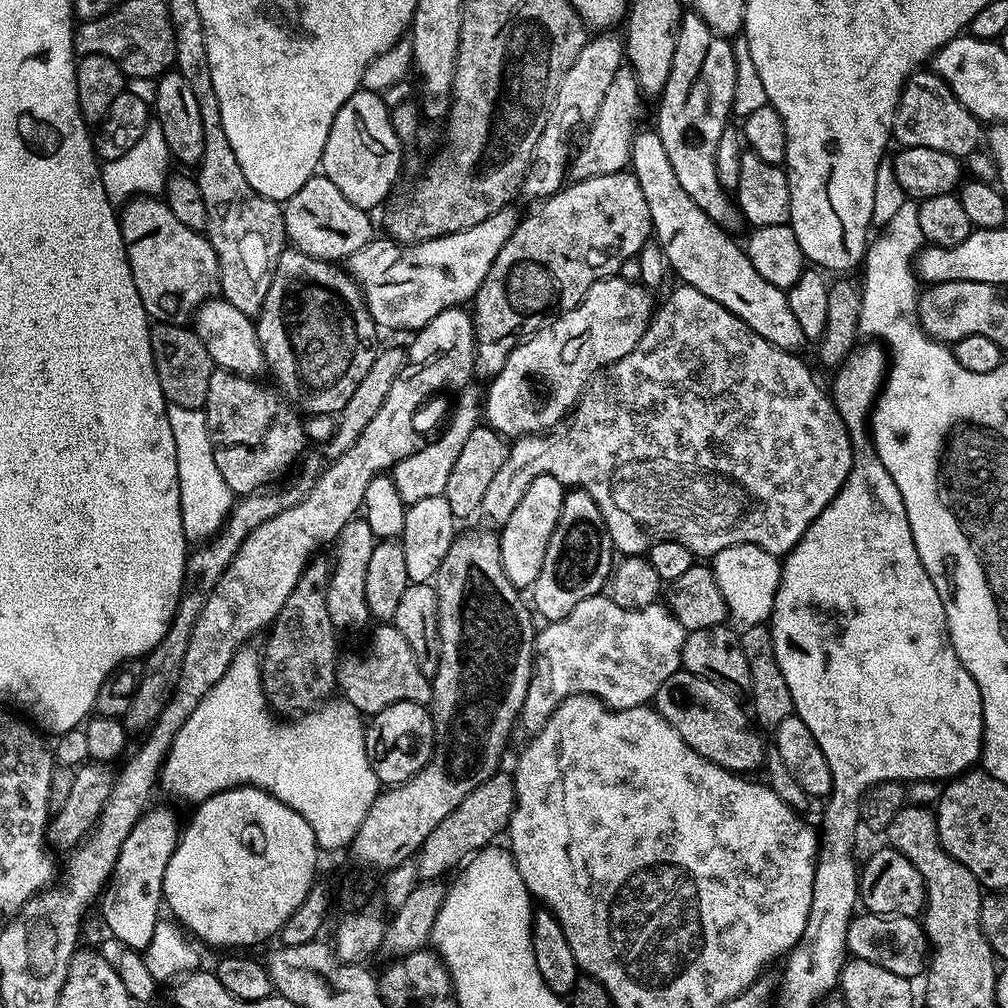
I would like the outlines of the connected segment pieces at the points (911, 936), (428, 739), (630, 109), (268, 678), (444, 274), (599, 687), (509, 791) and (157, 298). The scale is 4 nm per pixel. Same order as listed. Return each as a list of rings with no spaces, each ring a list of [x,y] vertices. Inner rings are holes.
[[[853,915],[846,934],[848,951],[853,957],[874,963],[883,970],[890,970],[890,974],[909,978],[915,978],[919,972],[921,975],[925,971],[926,961],[930,956],[930,945],[919,919],[894,915],[860,915]]]
[[[405,700],[394,702],[390,706],[386,706],[386,710],[382,710],[376,716],[371,717],[366,728],[364,741],[368,751],[368,761],[372,763],[376,779],[380,781],[381,785],[395,786],[404,784],[410,778],[414,778],[414,774],[422,771],[426,766],[426,762],[430,762],[432,757],[432,749],[436,746],[436,731],[432,725],[432,713],[423,704],[415,704]]]
[[[622,66],[611,83],[605,85],[596,116],[585,131],[587,134],[584,143],[577,145],[578,154],[576,156],[575,153],[571,159],[568,174],[573,181],[620,172],[629,165],[631,146],[636,133],[634,124],[640,114],[640,100],[642,101],[639,84],[631,67]]]
[[[320,559],[308,561],[304,573],[298,578],[298,586],[294,586],[290,598],[286,598],[286,606],[282,606],[278,618],[267,629],[268,641],[260,652],[264,697],[268,699],[268,706],[273,713],[284,718],[296,718],[319,708],[338,688],[338,632],[330,622],[330,610],[326,610],[332,564]]]
[[[505,206],[478,226],[450,232],[421,244],[397,244],[391,238],[374,238],[362,250],[354,250],[346,261],[347,271],[360,285],[372,320],[381,329],[419,330],[442,310],[458,308],[475,297],[494,258],[506,246],[518,223],[515,207]]]
[[[607,594],[591,596],[582,602],[578,602],[578,606],[574,606],[574,610],[570,610],[570,614],[566,614],[566,618],[551,621],[545,629],[537,631],[532,681],[528,687],[526,702],[522,706],[518,717],[519,727],[521,729],[524,727],[525,730],[528,731],[528,734],[539,732],[540,727],[550,718],[550,714],[554,714],[556,707],[558,707],[563,700],[567,699],[568,696],[596,696],[601,702],[608,705],[608,707],[613,710],[618,708],[639,708],[647,705],[649,701],[655,697],[658,686],[662,686],[662,682],[666,682],[666,678],[670,678],[675,672],[681,671],[680,655],[682,654],[685,635],[686,630],[678,622],[678,618],[674,613],[668,608],[667,603],[664,602],[657,602],[645,608],[623,608],[615,604]]]
[[[498,770],[482,785],[475,787],[459,806],[430,832],[416,856],[416,872],[420,880],[443,879],[444,874],[452,868],[457,869],[481,849],[489,847],[496,836],[501,837],[507,831],[513,806],[516,804],[516,787],[513,784],[513,775],[504,771]]]
[[[138,196],[135,200],[128,201],[123,205],[118,219],[134,286],[138,286],[138,298],[142,298],[142,306],[147,310],[149,317],[161,324],[187,325],[193,319],[196,310],[220,291],[220,263],[207,235],[190,230],[190,226],[182,226],[182,222],[178,222],[174,214],[170,214],[163,199],[151,196]]]

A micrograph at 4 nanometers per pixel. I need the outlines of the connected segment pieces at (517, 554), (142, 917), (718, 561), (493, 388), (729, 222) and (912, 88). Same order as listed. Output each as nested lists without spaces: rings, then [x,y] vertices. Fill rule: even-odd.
[[[539,476],[526,486],[522,494],[522,502],[514,506],[514,514],[499,529],[500,557],[502,570],[506,570],[506,578],[514,587],[521,590],[531,589],[538,574],[542,574],[542,562],[546,558],[546,546],[550,546],[550,538],[554,534],[554,526],[558,526],[558,518],[562,510],[562,502],[566,485],[558,482],[553,476]]]
[[[155,808],[144,813],[126,842],[122,842],[122,850],[118,854],[112,877],[105,884],[98,900],[100,916],[105,924],[103,927],[106,932],[108,927],[109,934],[128,950],[145,949],[154,936],[155,924],[162,912],[166,862],[170,862],[178,839],[175,814],[164,808]]]
[[[735,544],[726,546],[711,557],[710,567],[726,598],[729,617],[741,620],[741,625],[763,624],[772,615],[774,598],[780,581],[781,561],[774,554],[762,550],[756,544]]]
[[[619,275],[609,276],[606,280],[596,280],[594,286],[582,298],[577,308],[561,311],[557,320],[549,319],[536,329],[531,336],[520,341],[506,358],[506,366],[496,376],[491,377],[488,396],[482,400],[482,416],[487,427],[492,428],[505,438],[519,438],[547,432],[556,427],[569,412],[575,408],[580,395],[588,386],[588,381],[597,372],[614,363],[618,358],[630,354],[648,329],[648,321],[654,315],[654,303],[649,289],[628,280],[620,280]]]
[[[695,12],[685,13],[680,22],[680,30],[676,36],[676,49],[670,66],[670,78],[659,97],[660,113],[656,116],[655,131],[662,138],[662,146],[666,146],[666,154],[670,154],[670,166],[674,166],[674,175],[682,190],[694,198],[694,203],[712,219],[724,232],[736,234],[740,227],[745,227],[746,221],[733,197],[725,192],[718,182],[716,155],[718,154],[718,138],[722,138],[722,130],[730,127],[730,117],[733,115],[734,86],[736,76],[736,58],[733,45],[725,37],[717,34],[705,20]]]
[[[917,70],[904,81],[900,101],[892,123],[892,136],[897,145],[905,148],[926,146],[930,150],[942,150],[957,158],[965,158],[982,144],[982,124],[950,90],[941,76],[931,70]]]

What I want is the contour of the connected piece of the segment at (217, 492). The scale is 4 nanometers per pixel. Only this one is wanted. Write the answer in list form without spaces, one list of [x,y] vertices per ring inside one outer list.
[[[168,406],[168,421],[174,430],[174,446],[178,458],[180,509],[185,541],[207,542],[224,527],[234,503],[234,493],[226,486],[226,478],[214,466],[214,450],[210,442],[208,417],[201,409],[186,406]]]

